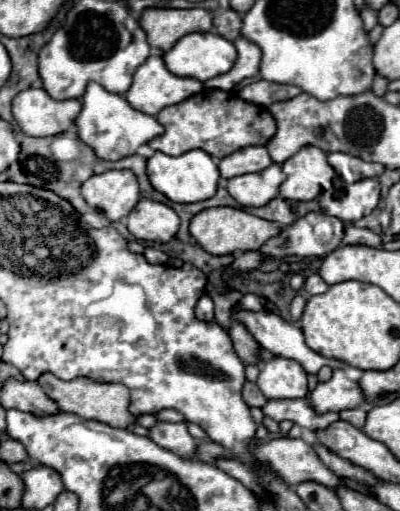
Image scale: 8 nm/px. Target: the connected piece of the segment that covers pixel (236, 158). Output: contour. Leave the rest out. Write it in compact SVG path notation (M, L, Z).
M247 146L219 160L219 172L223 178L235 178L249 172L261 172L271 164L273 160L265 146Z

